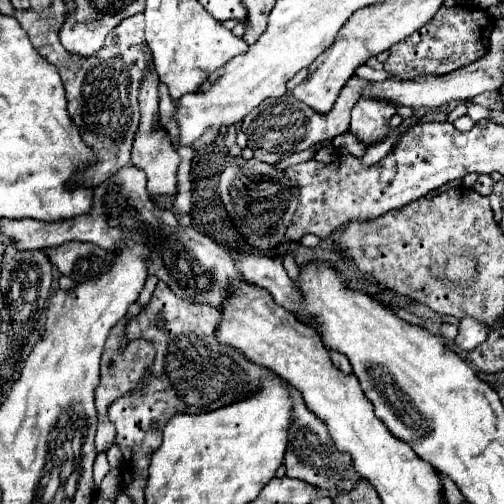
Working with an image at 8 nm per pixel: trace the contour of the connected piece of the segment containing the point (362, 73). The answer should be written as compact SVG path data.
M366 64L358 67L355 71L355 74L367 81L378 81L378 82L382 82L392 77L384 69L374 70Z

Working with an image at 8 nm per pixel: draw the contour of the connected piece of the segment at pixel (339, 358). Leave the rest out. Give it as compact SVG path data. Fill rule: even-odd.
M330 350L330 360L332 360L332 364L334 364L338 370L342 370L344 374L350 374L350 372L352 372L352 366L350 366L350 362L348 362L348 358L346 358L344 354Z

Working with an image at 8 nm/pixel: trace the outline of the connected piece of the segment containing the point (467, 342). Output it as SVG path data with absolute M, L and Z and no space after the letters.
M462 318L460 326L458 326L458 336L454 340L454 344L464 350L470 352L474 350L478 344L482 344L486 340L486 328L472 318Z

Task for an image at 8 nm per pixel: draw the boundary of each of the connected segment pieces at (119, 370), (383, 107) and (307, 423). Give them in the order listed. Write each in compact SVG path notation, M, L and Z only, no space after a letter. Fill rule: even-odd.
M134 302L130 306L130 310L126 312L126 316L110 330L110 336L106 340L104 352L102 352L102 364L100 364L100 382L96 388L96 410L98 410L98 430L96 430L96 452L106 452L112 444L114 444L114 424L108 420L108 404L112 404L116 398L132 392L132 388L136 388L136 384L140 384L154 360L154 348L152 344L146 340L128 340L126 338L126 324L138 316L138 312L142 310L142 306L138 302Z
M362 96L352 108L350 132L354 132L366 144L376 144L388 134L390 130L388 122L394 116L394 112L396 112L394 104L386 100Z
M290 386L290 396L292 396L292 424L290 424L290 436L288 436L288 448L284 454L284 466L286 466L286 476L290 478L300 478L316 488L328 490L332 496L344 488L352 488L352 480L358 480L360 476L354 472L350 456L342 454L334 448L334 442L326 430L326 424L318 420L306 406L296 388Z

